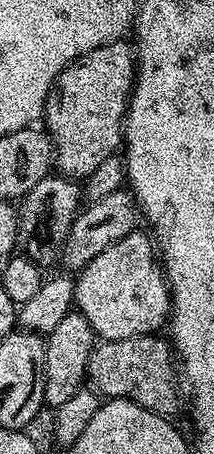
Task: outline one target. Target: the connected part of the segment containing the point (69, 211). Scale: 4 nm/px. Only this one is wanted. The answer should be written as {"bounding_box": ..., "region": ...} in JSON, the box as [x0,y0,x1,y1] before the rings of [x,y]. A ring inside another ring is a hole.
{"bounding_box":[18,173,82,269],"region":[[[50,173],[38,181],[38,185],[34,185],[34,189],[30,189],[30,193],[26,193],[18,203],[18,235],[22,240],[23,254],[44,269],[59,264],[64,242],[81,207],[82,187],[77,180]]]}

